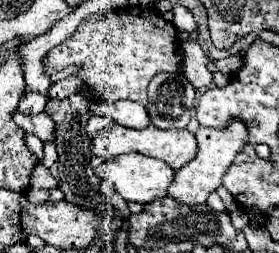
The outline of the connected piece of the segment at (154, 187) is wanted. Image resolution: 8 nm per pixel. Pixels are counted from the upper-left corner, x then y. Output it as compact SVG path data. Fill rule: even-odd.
M124 153L102 163L100 169L104 177L116 185L122 199L142 205L164 197L174 181L174 171L164 161L140 153Z

